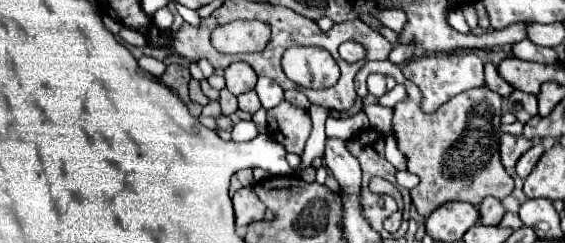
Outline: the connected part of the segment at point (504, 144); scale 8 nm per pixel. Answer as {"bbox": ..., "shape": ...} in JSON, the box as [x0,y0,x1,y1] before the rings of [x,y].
{"bbox":[499,134,533,170],"shape":[[[501,134],[499,142],[499,152],[501,152],[501,162],[509,170],[515,166],[515,162],[533,146],[531,140],[523,136],[511,136],[511,134]]]}

